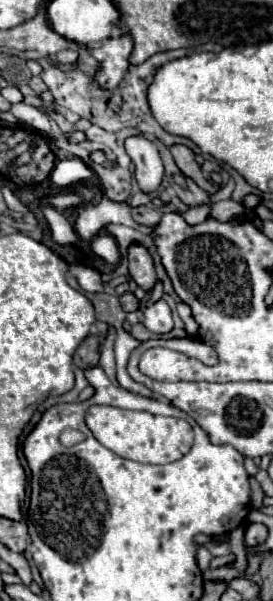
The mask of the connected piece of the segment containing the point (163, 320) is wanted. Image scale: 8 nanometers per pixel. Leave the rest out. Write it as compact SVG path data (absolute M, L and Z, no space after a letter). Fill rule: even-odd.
M163 299L149 305L145 309L145 321L143 323L153 333L169 333L173 329L173 319L171 319L169 305Z

